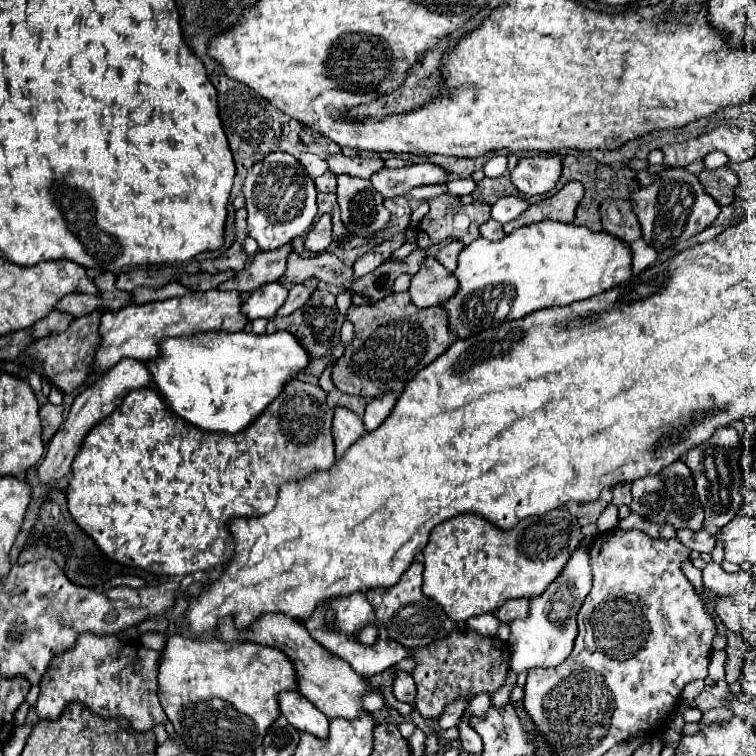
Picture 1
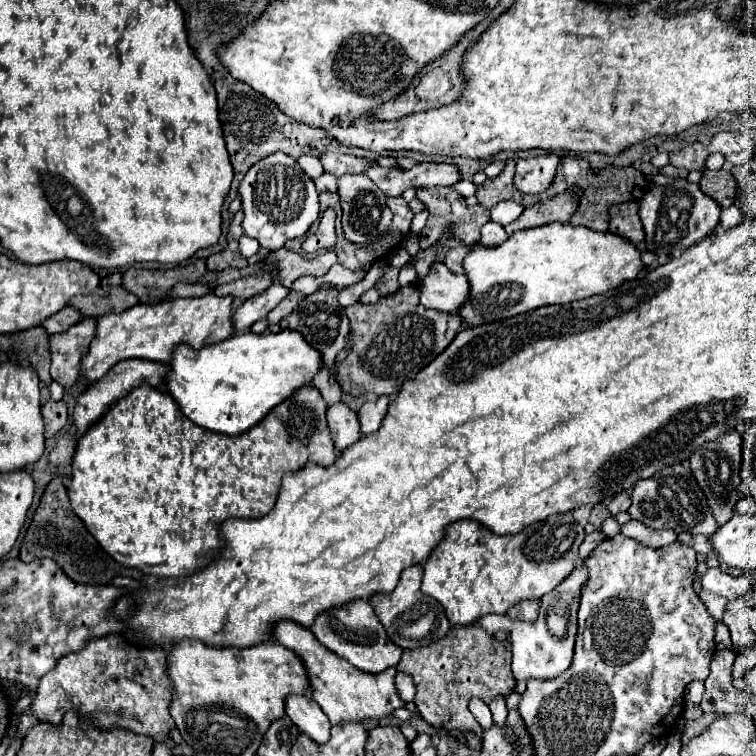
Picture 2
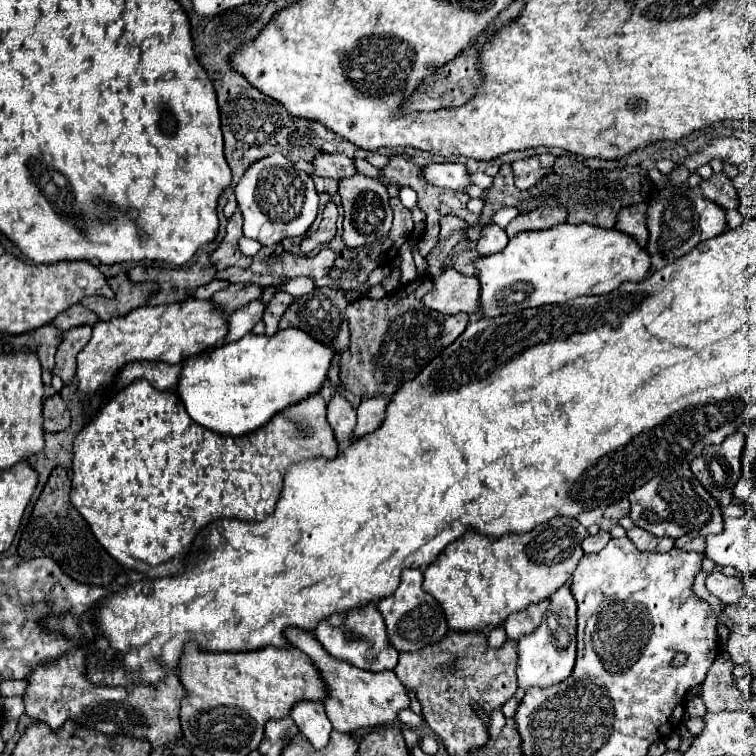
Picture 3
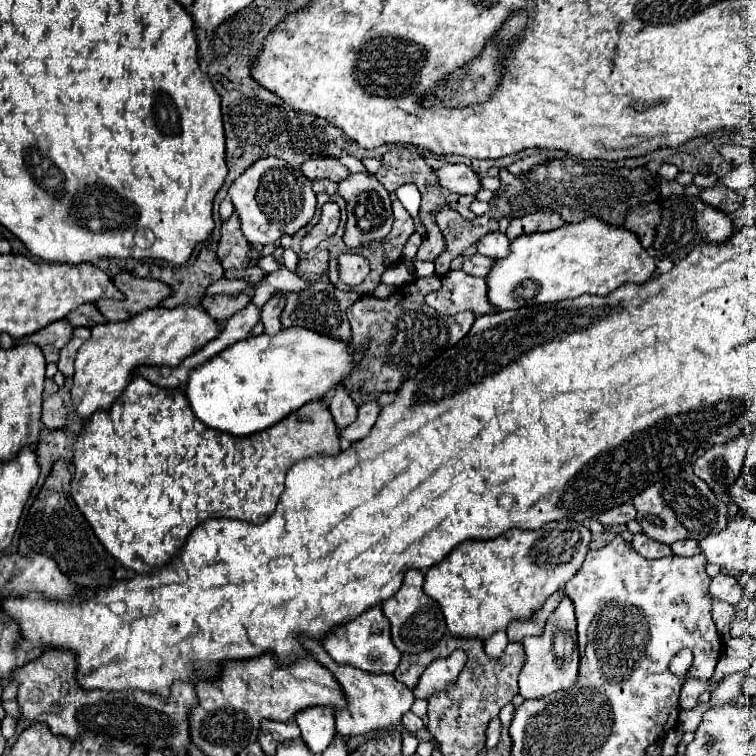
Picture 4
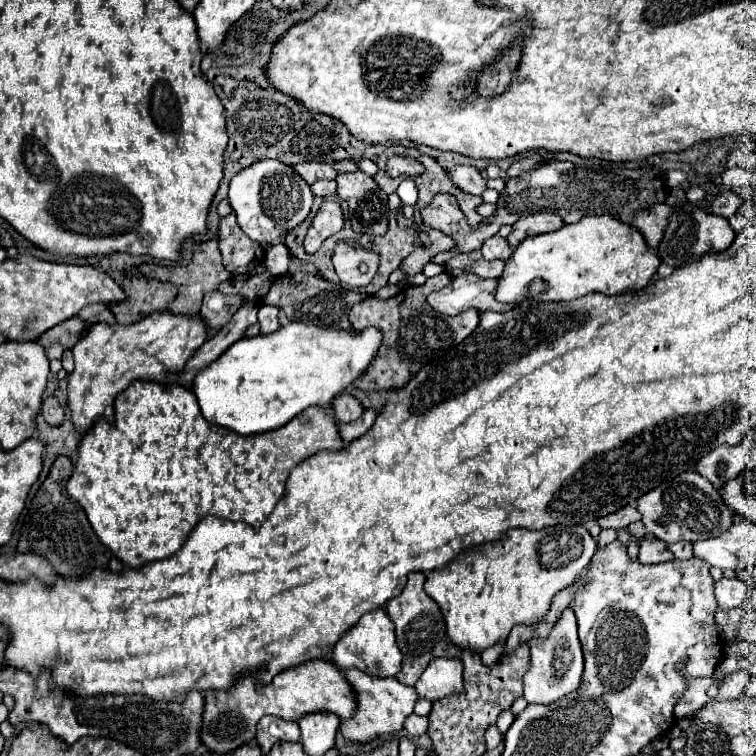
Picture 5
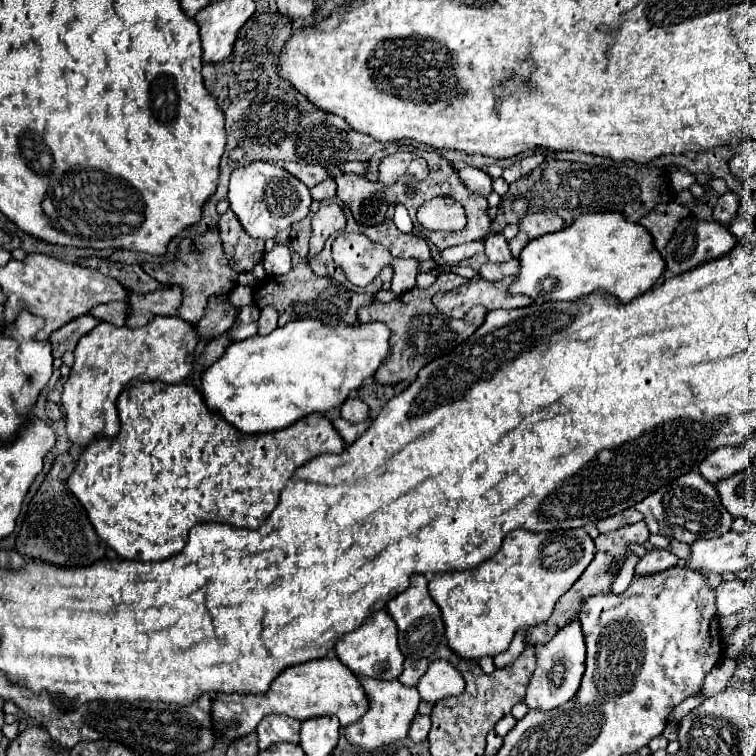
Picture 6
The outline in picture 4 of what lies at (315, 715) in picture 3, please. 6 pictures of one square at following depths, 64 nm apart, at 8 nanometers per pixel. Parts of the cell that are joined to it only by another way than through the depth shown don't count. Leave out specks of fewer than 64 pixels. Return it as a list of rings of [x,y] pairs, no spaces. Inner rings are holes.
[[[314,706],[298,712],[294,720],[302,730],[302,740],[306,742],[308,750],[314,754],[322,754],[328,748],[328,744],[334,740],[334,734],[336,734],[334,710]]]

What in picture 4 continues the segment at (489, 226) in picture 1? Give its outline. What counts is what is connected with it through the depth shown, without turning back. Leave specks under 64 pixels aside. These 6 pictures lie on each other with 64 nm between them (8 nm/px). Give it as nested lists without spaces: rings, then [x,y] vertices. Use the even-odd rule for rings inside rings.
[[[492,232],[492,234],[486,234],[480,242],[478,242],[478,252],[482,256],[488,256],[488,258],[504,258],[506,252],[510,252],[510,242],[506,238],[506,234],[502,232]]]

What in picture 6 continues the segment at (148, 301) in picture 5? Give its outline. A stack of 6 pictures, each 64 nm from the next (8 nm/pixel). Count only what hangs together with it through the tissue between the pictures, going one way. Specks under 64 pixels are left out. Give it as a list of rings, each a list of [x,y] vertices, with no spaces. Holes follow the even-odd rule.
[[[164,288],[150,294],[132,294],[130,296],[132,314],[128,318],[130,328],[142,328],[154,320],[154,316],[180,316],[182,290],[180,288]]]

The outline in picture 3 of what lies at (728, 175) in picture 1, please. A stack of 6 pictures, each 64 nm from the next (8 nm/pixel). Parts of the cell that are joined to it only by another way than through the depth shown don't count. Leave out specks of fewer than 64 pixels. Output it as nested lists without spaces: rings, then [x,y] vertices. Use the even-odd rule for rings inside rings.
[[[722,172],[712,174],[708,180],[704,180],[700,190],[708,200],[712,200],[714,204],[718,204],[724,210],[740,206],[740,198],[738,198],[736,188],[732,186],[732,180]]]

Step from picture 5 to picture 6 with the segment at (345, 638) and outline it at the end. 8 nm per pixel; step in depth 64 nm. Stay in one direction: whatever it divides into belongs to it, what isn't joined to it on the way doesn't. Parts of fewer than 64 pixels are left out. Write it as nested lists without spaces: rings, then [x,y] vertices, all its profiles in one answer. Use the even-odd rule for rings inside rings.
[[[386,610],[374,612],[358,630],[344,634],[336,642],[336,654],[342,664],[360,676],[378,680],[396,680],[404,668],[404,656],[398,648],[398,628]]]

